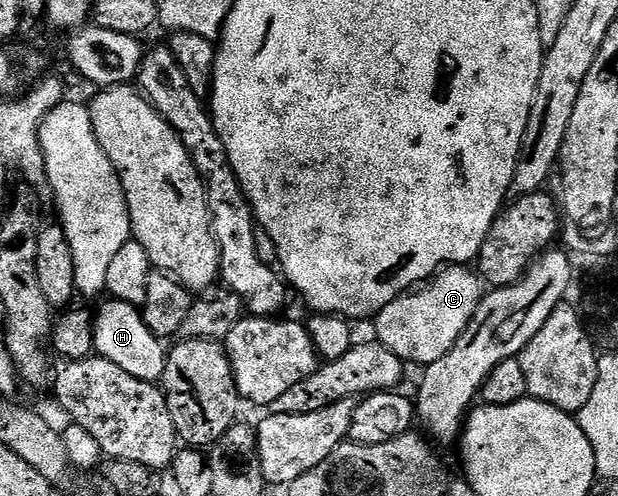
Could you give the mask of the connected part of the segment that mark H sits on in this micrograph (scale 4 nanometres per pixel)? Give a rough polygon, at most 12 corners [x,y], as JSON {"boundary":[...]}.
{"boundary":[[139,307],[97,310],[95,353],[142,382],[161,381],[167,355]]}

